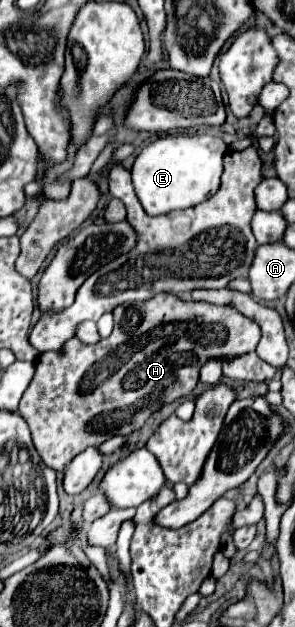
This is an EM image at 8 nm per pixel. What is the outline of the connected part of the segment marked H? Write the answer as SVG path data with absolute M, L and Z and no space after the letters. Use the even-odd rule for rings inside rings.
M157 294L145 302L121 304L113 310L115 326L109 338L93 346L71 338L59 352L43 352L35 360L35 376L25 390L19 414L25 418L33 444L41 460L61 472L85 448L97 446L111 436L129 436L163 404L189 396L199 380L199 368L209 358L231 358L253 352L261 332L259 326L229 306L209 306L207 302L183 300L175 294Z

